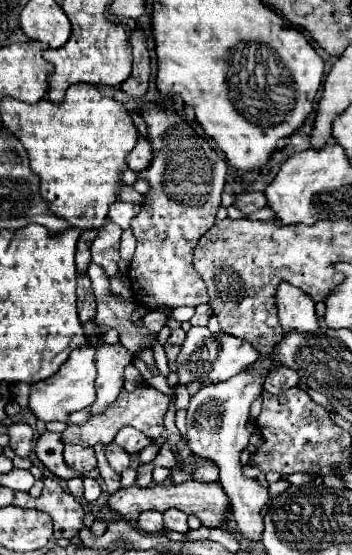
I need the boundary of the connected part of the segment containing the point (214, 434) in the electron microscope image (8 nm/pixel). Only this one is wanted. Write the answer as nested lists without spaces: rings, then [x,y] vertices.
[[[271,357],[255,361],[251,367],[255,371],[241,371],[239,375],[231,377],[229,381],[217,383],[217,385],[205,385],[199,393],[191,397],[191,405],[187,409],[187,447],[201,457],[213,459],[219,469],[221,469],[221,479],[219,483],[223,485],[235,523],[239,527],[239,533],[247,539],[259,539],[263,533],[263,517],[261,517],[261,507],[269,499],[269,489],[261,485],[257,479],[249,479],[243,475],[243,463],[241,463],[241,453],[249,445],[249,431],[247,431],[247,421],[249,421],[249,407],[255,401],[257,395],[263,391],[263,377],[261,373],[271,369]]]

